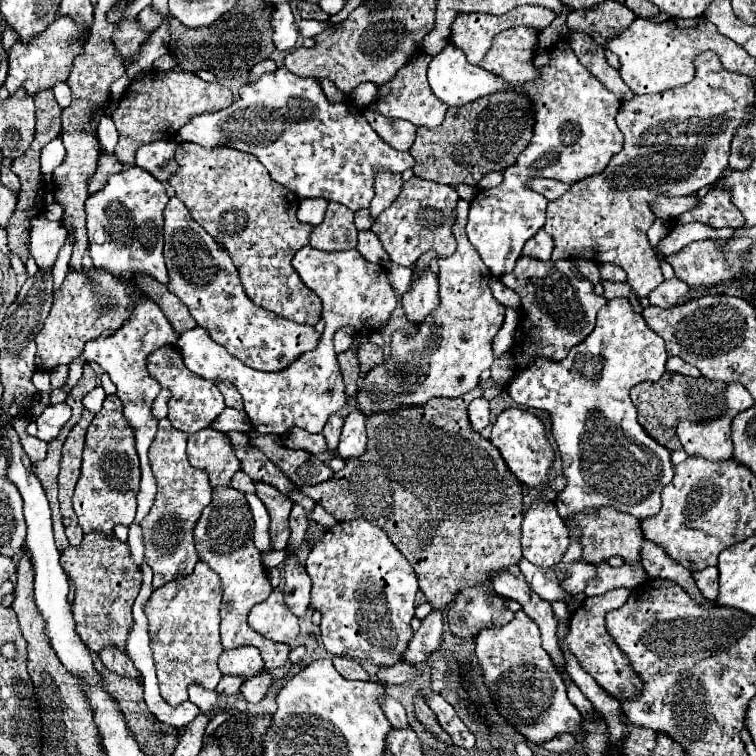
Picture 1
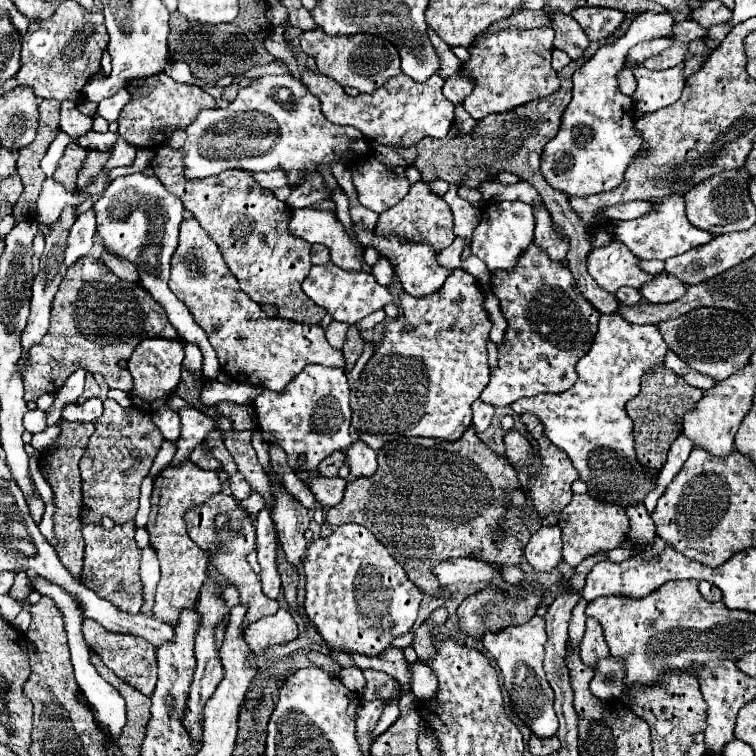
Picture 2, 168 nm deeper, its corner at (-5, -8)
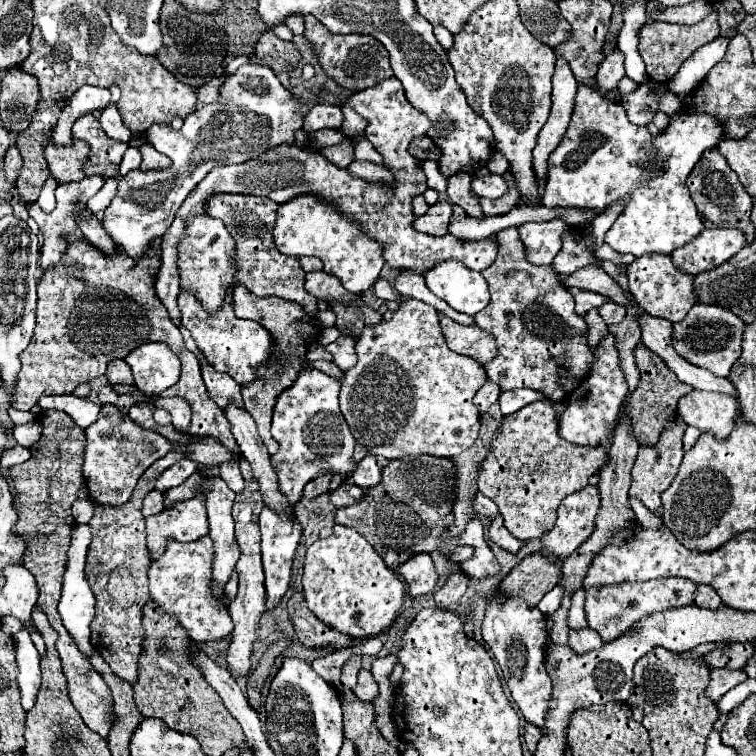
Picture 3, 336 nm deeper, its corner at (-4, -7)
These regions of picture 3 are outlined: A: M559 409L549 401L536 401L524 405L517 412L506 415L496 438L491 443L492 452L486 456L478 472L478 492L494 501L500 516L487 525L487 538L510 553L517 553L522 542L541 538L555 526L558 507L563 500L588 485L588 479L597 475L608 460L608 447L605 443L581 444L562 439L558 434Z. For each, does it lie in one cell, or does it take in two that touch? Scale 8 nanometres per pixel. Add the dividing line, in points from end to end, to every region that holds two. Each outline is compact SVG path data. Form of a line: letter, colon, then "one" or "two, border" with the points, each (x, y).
A: two, border (500, 515), (503, 524), (521, 542)

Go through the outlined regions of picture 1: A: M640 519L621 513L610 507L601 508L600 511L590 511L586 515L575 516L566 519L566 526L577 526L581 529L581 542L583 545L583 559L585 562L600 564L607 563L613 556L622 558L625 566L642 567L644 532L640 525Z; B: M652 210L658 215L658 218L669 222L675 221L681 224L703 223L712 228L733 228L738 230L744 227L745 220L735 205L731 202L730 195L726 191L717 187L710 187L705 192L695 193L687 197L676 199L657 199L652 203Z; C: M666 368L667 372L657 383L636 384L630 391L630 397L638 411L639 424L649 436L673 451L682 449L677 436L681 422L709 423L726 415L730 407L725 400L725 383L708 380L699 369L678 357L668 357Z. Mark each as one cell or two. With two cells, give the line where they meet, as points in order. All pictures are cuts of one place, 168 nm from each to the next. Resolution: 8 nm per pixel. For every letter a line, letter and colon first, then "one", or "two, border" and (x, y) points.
A: one
B: two, border (703, 192), (698, 202), (681, 213), (675, 220)
C: two, border (667, 371), (695, 377), (702, 375)

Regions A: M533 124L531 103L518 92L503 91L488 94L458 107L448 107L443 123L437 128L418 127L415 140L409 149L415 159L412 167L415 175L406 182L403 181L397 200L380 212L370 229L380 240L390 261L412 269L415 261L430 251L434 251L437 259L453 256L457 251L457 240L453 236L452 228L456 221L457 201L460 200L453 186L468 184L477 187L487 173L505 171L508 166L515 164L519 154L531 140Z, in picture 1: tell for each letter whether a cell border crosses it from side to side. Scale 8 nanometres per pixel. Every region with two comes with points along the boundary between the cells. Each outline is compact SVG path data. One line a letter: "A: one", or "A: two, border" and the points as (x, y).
A: two, border (414, 175), (433, 181), (452, 186)

